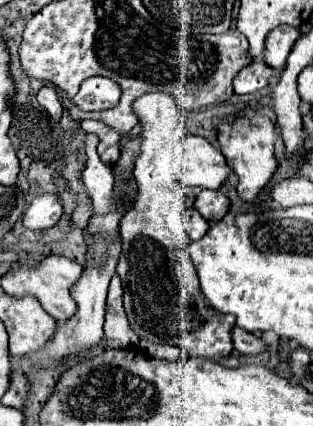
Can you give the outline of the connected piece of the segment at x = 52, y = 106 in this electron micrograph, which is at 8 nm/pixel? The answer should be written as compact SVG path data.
M44 85L40 91L38 91L38 103L58 121L60 115L62 115L62 105L58 101L58 93L54 87L48 87Z

